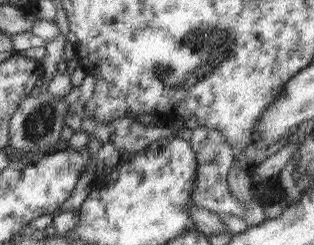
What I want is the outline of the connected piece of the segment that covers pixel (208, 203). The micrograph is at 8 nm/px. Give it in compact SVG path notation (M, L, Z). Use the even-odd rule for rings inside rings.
M197 127L189 133L183 134L188 137L190 145L194 148L197 155L196 179L194 189L191 193L191 200L195 205L206 208L214 213L235 214L242 218L248 226L258 225L265 219L265 204L253 198L249 202L239 202L229 190L227 177L228 172L234 165L235 149L227 142L227 139L221 134L221 131L211 130L205 127Z

